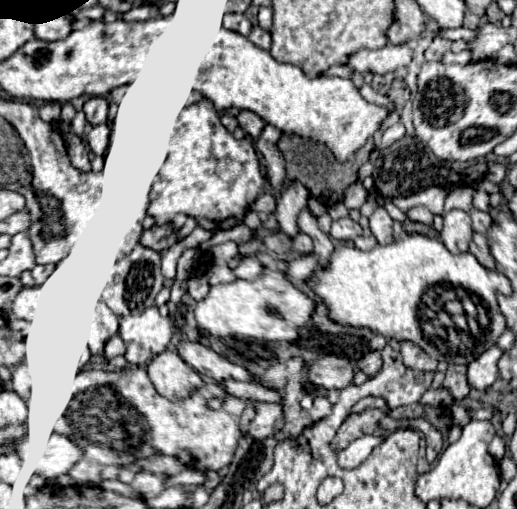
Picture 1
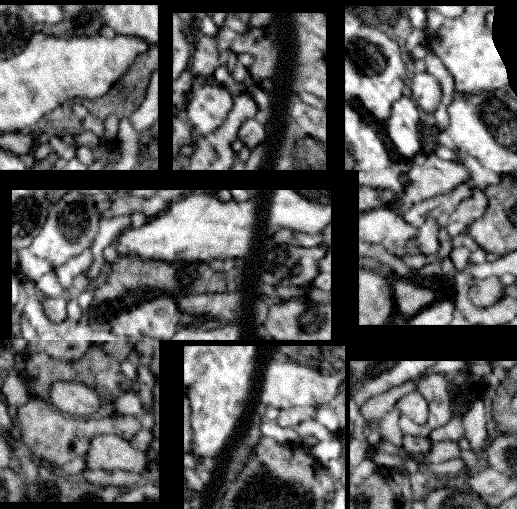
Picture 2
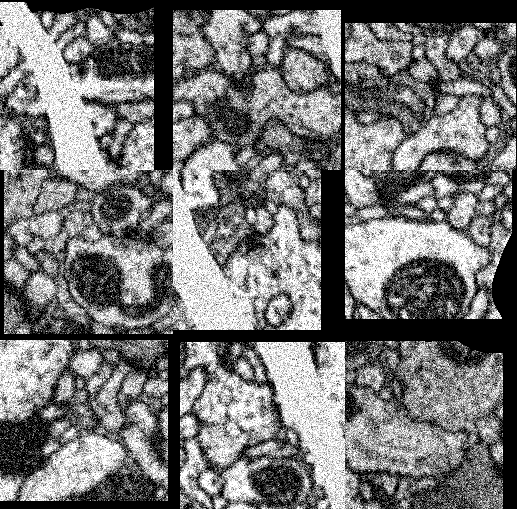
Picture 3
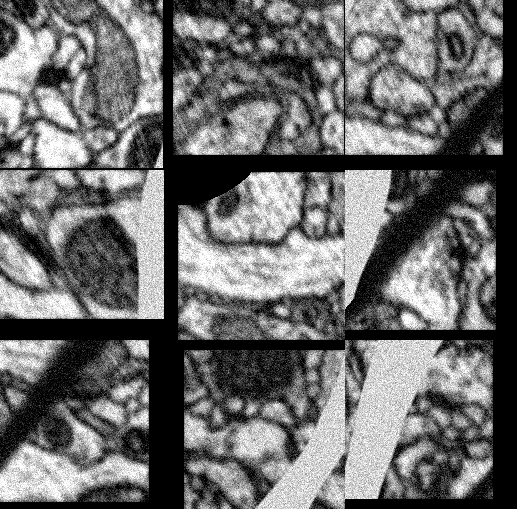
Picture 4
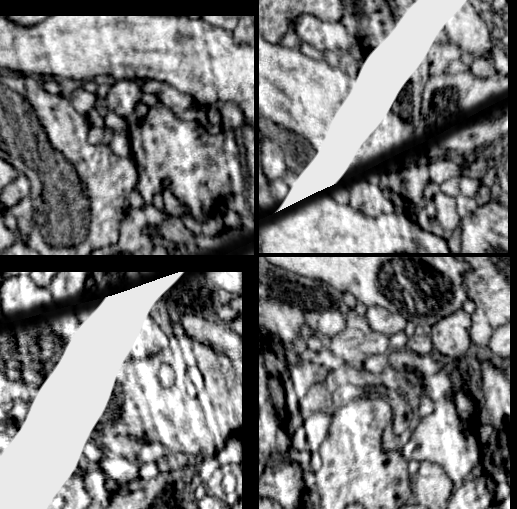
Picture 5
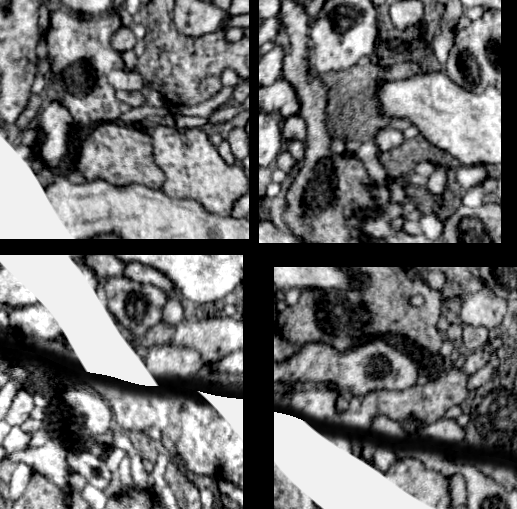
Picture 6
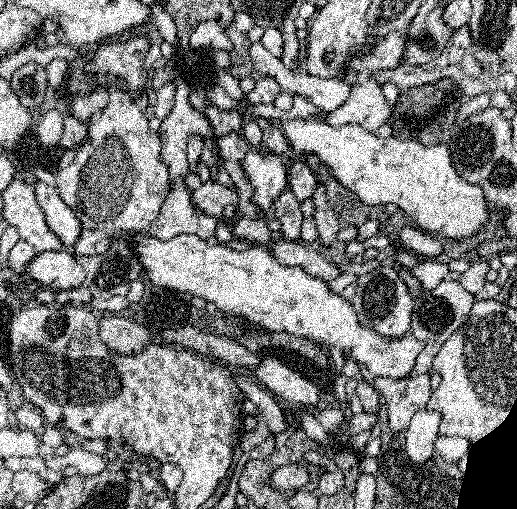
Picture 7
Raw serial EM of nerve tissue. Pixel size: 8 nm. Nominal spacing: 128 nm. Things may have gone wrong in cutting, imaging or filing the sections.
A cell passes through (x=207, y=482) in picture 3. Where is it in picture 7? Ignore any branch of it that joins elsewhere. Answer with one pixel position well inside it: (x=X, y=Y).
(x=93, y=243)

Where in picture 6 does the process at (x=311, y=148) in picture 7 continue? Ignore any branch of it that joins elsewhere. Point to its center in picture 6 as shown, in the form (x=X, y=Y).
(x=477, y=128)

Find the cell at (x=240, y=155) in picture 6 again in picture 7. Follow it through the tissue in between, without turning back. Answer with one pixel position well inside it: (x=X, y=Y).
(x=212, y=199)

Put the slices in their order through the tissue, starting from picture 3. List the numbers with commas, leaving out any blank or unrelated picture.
3, 1, 5, 4, 7, 2, 6

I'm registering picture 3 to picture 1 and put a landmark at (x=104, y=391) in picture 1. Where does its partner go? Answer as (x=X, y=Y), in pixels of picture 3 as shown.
(x=229, y=89)

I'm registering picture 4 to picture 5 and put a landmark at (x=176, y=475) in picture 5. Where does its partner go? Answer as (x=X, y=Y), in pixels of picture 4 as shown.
(x=379, y=317)

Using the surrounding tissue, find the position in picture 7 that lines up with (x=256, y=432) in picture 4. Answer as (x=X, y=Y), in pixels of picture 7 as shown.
(x=252, y=59)

